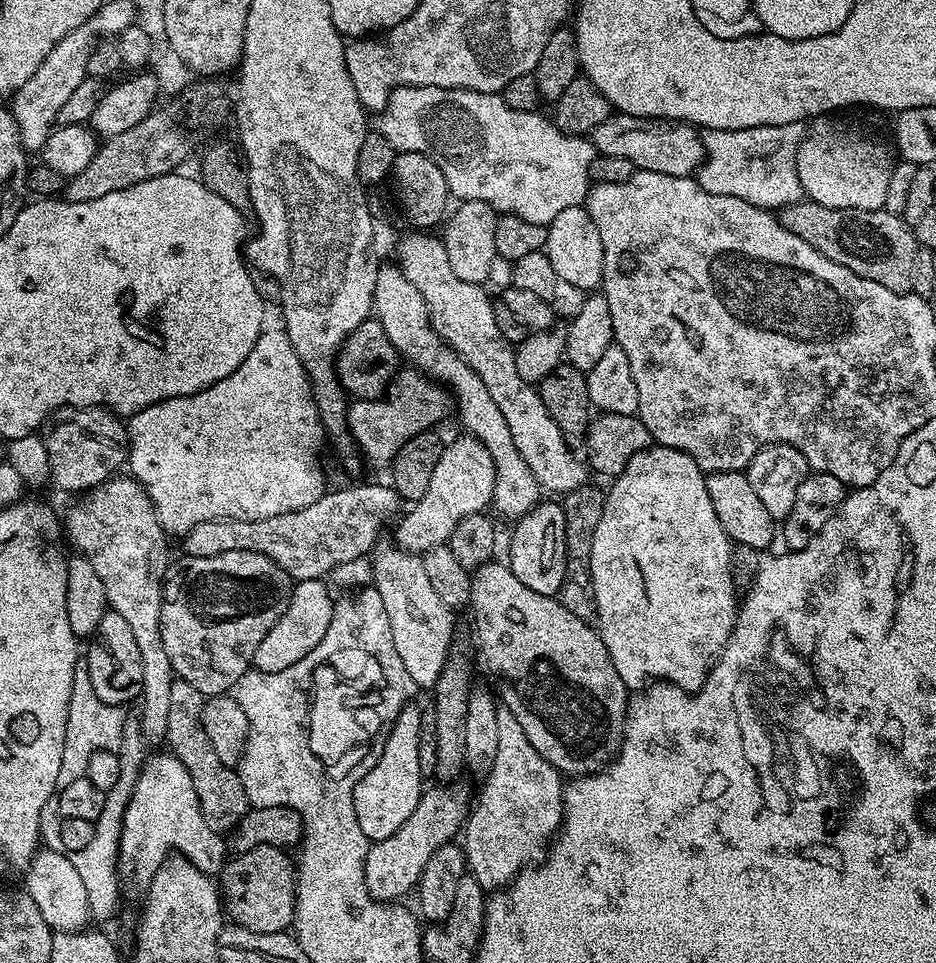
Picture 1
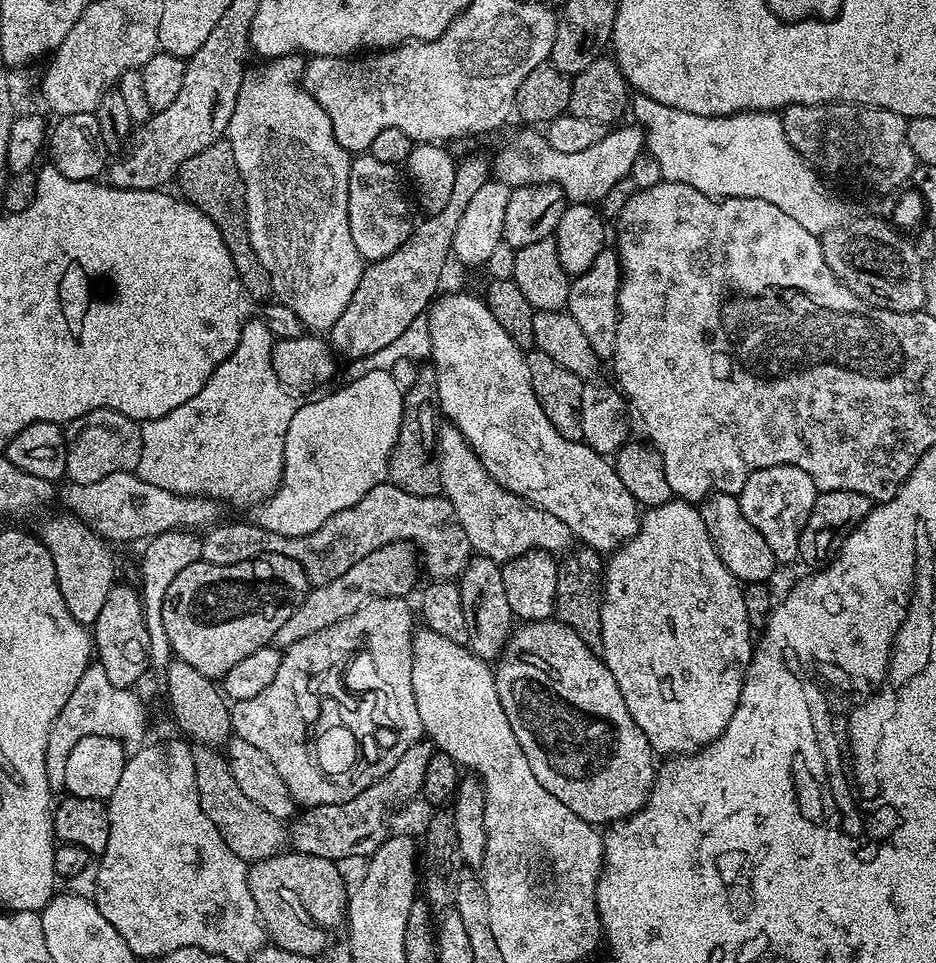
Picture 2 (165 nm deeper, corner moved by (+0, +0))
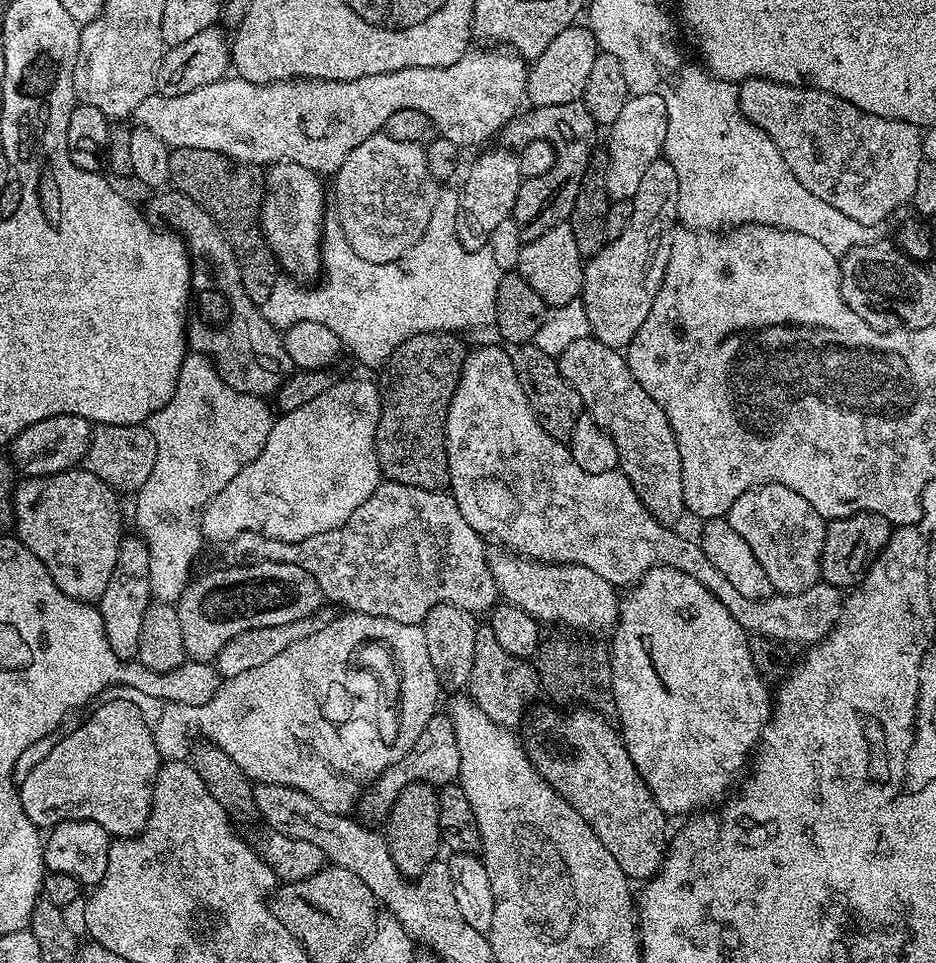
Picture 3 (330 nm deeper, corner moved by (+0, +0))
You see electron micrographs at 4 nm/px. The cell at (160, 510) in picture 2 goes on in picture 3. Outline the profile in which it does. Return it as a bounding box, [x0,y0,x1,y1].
[198,379,382,546]

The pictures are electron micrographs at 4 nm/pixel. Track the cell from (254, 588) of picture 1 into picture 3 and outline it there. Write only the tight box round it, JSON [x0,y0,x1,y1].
[175,562,322,661]

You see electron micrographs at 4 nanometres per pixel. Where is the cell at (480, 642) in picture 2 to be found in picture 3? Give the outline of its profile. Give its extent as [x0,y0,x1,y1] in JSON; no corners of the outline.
[466,627,540,730]

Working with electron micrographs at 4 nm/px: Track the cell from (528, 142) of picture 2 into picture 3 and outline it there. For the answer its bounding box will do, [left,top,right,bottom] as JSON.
[606,94,666,201]

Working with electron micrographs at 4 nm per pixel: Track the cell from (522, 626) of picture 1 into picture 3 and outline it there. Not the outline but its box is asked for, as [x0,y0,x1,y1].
[523,706,670,881]

